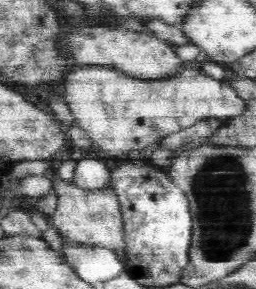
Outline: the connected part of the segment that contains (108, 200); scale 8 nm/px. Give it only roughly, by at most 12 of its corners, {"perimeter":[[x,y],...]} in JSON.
{"perimeter":[[56,175],[60,236],[122,252],[124,214],[111,183]]}

